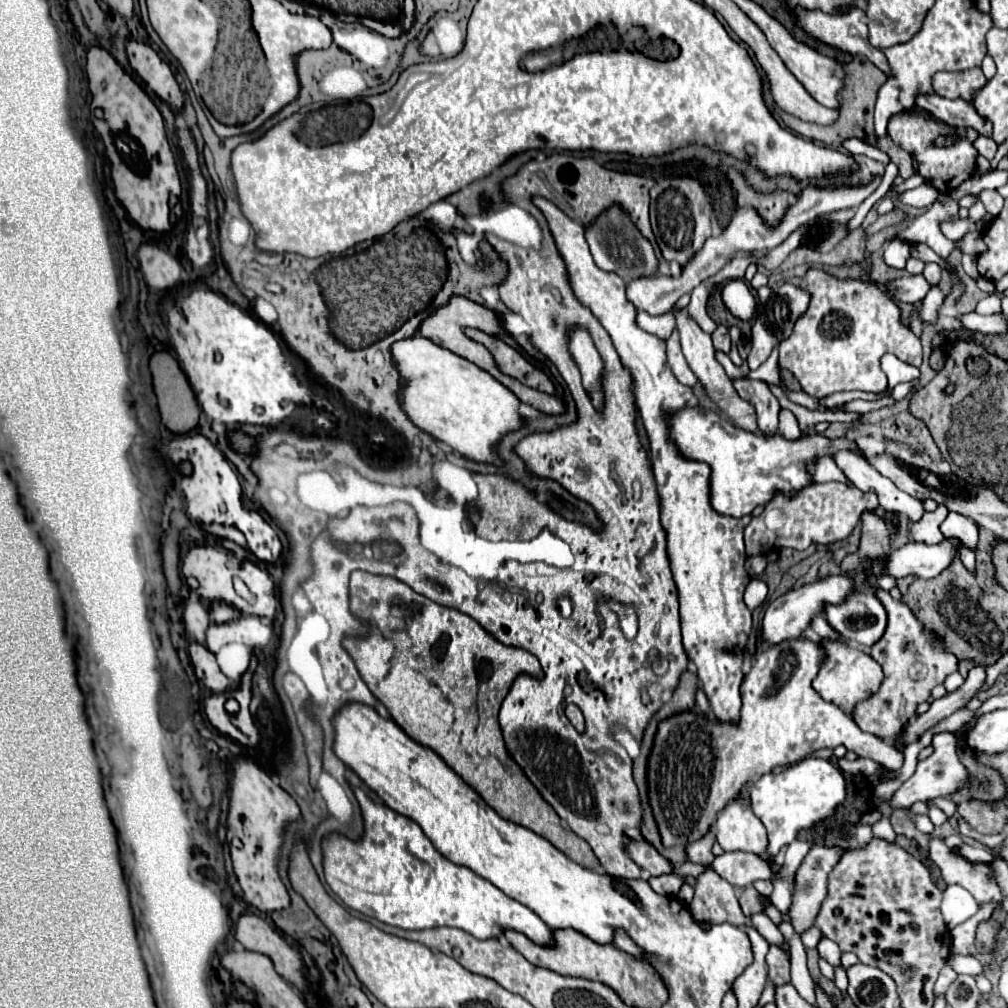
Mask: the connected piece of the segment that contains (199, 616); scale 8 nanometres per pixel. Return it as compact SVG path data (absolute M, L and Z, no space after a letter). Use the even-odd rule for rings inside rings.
M191 591L189 599L185 601L183 621L185 621L187 635L191 635L201 643L205 627L209 626L209 611L205 609L200 597L194 591Z

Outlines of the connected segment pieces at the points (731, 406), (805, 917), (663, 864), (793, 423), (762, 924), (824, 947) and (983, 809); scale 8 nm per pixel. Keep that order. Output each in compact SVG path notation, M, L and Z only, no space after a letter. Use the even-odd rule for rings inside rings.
M683 307L683 309L673 309L673 315L675 315L675 321L677 321L679 335L681 335L683 355L685 355L685 359L687 359L689 367L693 369L693 373L697 375L697 379L701 381L701 385L707 389L709 397L729 415L729 421L731 421L733 425L737 425L737 427L741 427L741 429L745 429L745 431L755 433L755 431L757 431L755 411L753 411L753 407L751 407L747 401L743 401L743 399L735 393L733 385L731 385L731 379L727 377L727 373L723 371L723 367L715 361L715 347L713 347L713 343L711 343L711 335L705 333L705 331L697 325L697 321L689 315L687 307Z
M813 843L809 853L805 855L805 859L801 861L799 869L795 871L795 879L793 879L793 895L791 895L791 907L787 911L789 921L795 929L797 935L801 935L803 931L807 931L809 927L813 927L815 917L819 913L819 907L823 905L825 897L827 897L827 877L833 871L835 863L839 863L839 859L843 857L843 849L841 847L825 847L819 843Z
M631 839L631 841L627 841L625 851L649 875L671 873L671 863L665 857L661 857L659 851L651 843L647 843L647 841L635 841L635 839Z
M783 409L781 415L779 415L779 433L785 439L799 439L799 435L801 435L801 429L799 429L799 423L797 423L795 415L787 409Z
M759 913L759 915L753 915L753 925L757 927L757 931L773 945L779 945L783 941L783 935L779 933L777 925L765 915L765 913Z
M821 937L819 945L819 955L823 955L831 965L839 965L839 957L841 957L841 951L839 951L839 945L827 937Z
M969 799L957 805L957 813L979 833L997 833L1003 823L1003 799L993 801L993 805L981 799Z

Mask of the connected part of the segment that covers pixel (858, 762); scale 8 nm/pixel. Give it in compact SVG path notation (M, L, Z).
M859 757L855 761L839 759L839 769L845 771L845 773L853 773L853 775L857 775L857 773L873 775L873 773L877 773L877 763L871 761L871 759L863 759L863 757Z

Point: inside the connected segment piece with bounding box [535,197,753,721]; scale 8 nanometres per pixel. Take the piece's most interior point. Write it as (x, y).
(705, 549)

